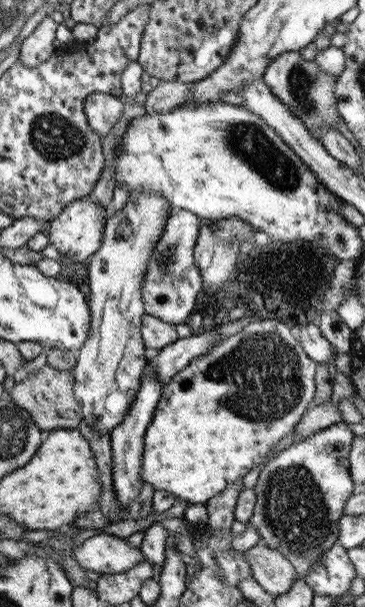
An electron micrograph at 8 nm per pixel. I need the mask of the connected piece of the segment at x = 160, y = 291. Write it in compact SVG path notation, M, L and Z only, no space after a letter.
M172 208L163 232L150 259L147 260L146 271L141 290L144 313L152 315L165 323L176 325L185 322L195 305L195 295L202 288L202 279L195 267L192 249L201 227L200 218L185 209Z

